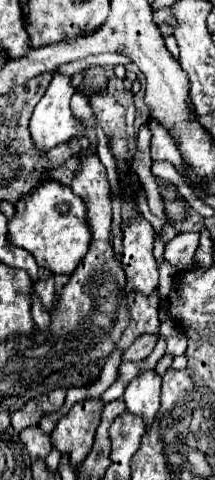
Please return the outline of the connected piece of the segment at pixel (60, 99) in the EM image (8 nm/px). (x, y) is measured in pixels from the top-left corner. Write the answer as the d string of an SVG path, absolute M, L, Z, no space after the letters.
M55 70L55 72L53 72L53 80L51 80L45 96L39 100L39 104L35 106L33 116L31 116L31 126L29 126L29 130L31 130L31 134L33 134L33 142L35 142L37 150L45 150L45 152L47 152L49 148L53 148L53 146L57 146L57 144L61 144L61 142L67 142L67 140L71 140L71 138L87 138L89 144L91 144L91 148L97 146L97 140L93 140L93 138L89 136L89 130L83 128L83 126L73 118L73 114L71 114L71 110L69 110L69 100L71 100L71 96L73 96L73 92L75 92L75 88L73 88L73 84L71 84L71 76Z

